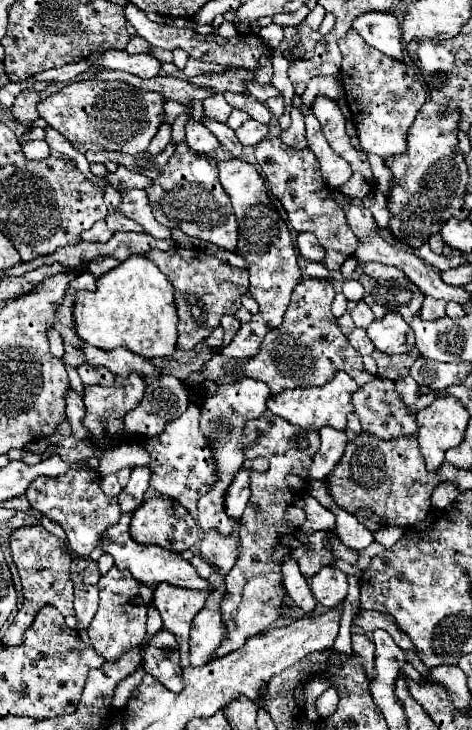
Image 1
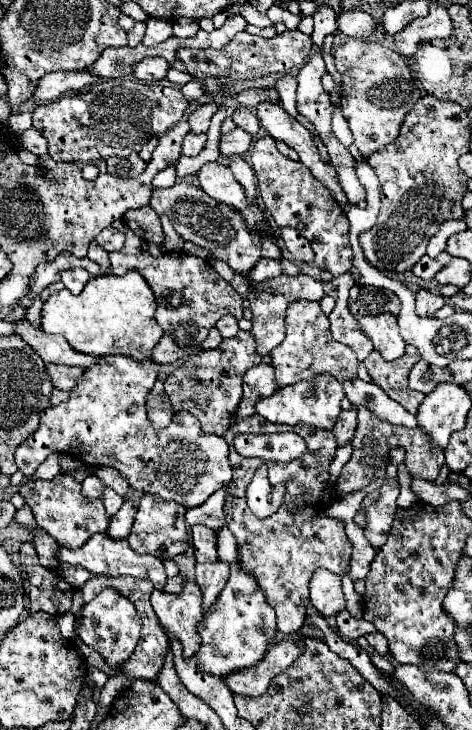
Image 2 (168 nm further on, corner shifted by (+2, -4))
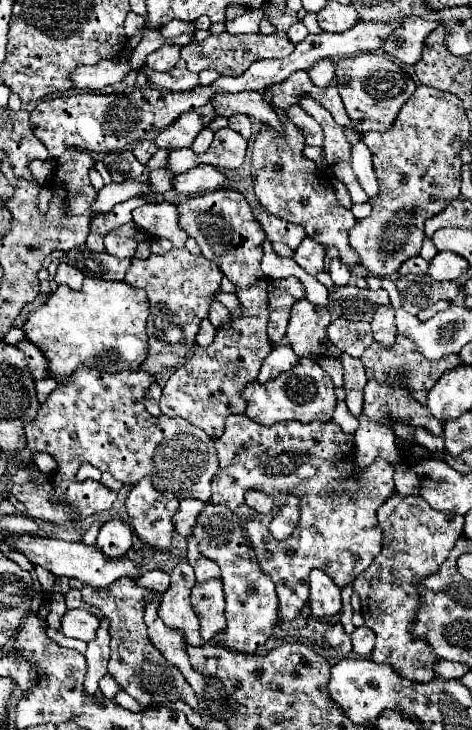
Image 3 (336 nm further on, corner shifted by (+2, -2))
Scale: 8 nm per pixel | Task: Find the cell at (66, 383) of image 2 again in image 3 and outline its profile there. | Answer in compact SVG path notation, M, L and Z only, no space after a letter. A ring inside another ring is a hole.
M26 340L26 344L16 344L16 348L20 348L20 350L24 352L28 370L32 372L32 376L34 376L36 380L40 380L40 378L48 378L48 372L46 372L46 368L48 368L48 360L44 358L44 354L42 354L34 344L30 344L30 342Z

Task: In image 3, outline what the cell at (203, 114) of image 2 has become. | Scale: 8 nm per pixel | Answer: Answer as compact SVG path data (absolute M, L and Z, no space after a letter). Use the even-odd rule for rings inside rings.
M186 112L182 114L176 122L172 122L172 126L164 128L158 136L156 136L156 146L164 148L164 150L172 150L172 148L190 148L196 134L204 128L202 116L196 112Z

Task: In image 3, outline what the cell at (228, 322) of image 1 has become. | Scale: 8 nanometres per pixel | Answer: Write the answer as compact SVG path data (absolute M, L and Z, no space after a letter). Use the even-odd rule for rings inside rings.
M214 300L212 306L210 306L210 312L208 312L208 320L212 322L214 328L220 328L220 326L228 326L228 322L230 322L232 318L230 318L228 308L226 308L224 304L220 304L218 300Z

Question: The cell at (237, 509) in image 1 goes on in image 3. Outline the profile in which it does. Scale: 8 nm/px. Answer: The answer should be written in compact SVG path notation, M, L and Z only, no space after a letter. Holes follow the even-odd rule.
M184 498L180 500L180 506L176 510L176 514L172 516L172 524L176 534L180 536L188 536L192 532L192 526L200 514L200 510L206 506L206 502L196 502L192 498Z

